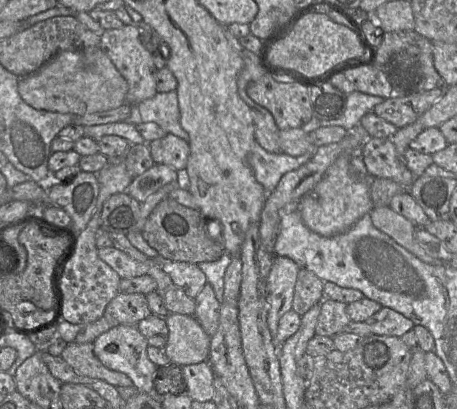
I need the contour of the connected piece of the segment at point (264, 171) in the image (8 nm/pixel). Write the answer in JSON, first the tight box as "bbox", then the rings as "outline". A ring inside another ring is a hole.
{"bbox":[248,141,313,193],"outline":[[[255,141],[248,155],[248,163],[257,182],[264,187],[266,193],[271,193],[286,173],[299,169],[312,156],[313,152],[299,157],[292,157],[282,152],[270,153]]]}

